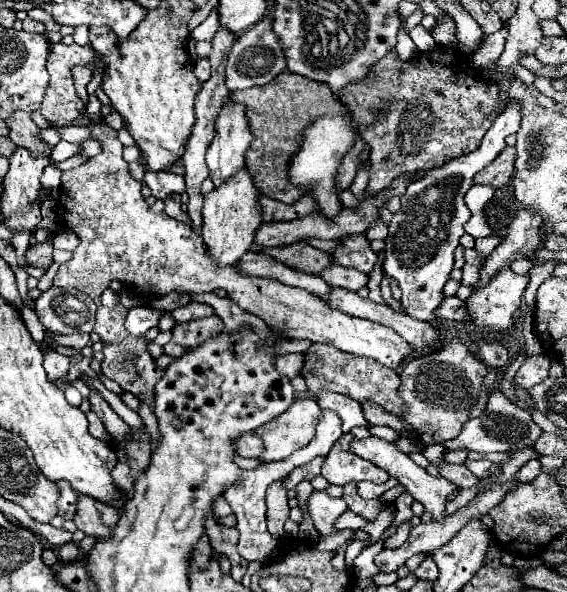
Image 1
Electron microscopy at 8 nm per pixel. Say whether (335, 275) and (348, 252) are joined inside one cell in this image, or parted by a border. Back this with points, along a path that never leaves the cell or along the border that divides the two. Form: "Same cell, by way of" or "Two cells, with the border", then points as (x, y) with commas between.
Two cells, with the border (335, 265), (345, 266), (346, 268), (353, 268), (354, 270), (359, 270), (360, 272), (363, 272), (364, 274), (368, 275)

